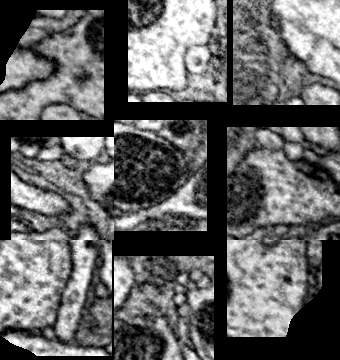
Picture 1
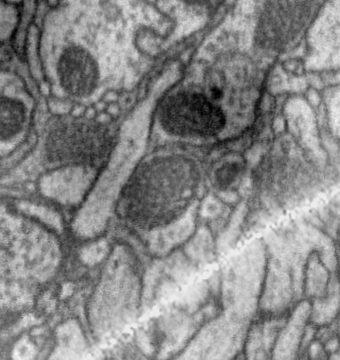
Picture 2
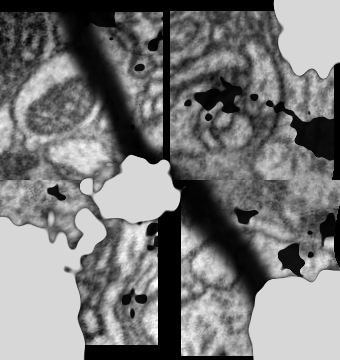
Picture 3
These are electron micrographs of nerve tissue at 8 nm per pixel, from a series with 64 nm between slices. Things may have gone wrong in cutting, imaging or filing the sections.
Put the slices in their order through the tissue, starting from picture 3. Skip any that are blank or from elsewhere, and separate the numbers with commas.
3, 1, 2

